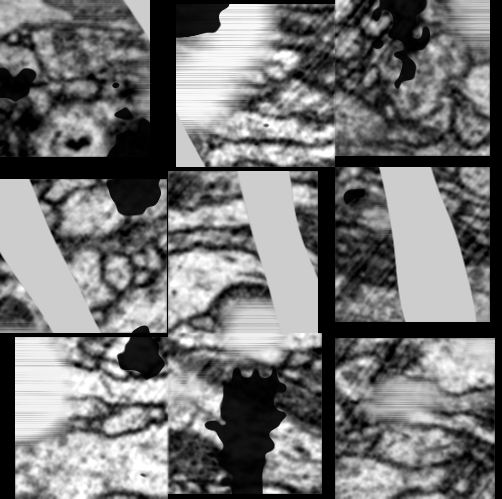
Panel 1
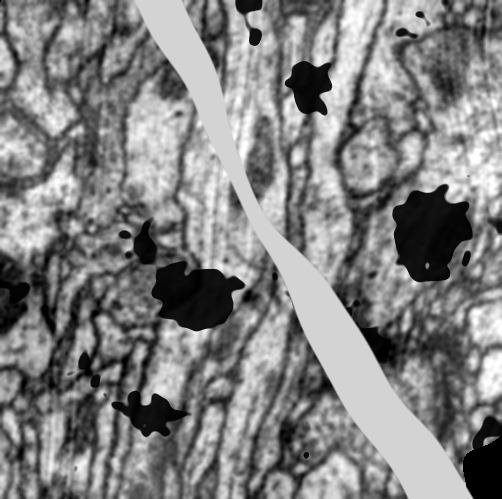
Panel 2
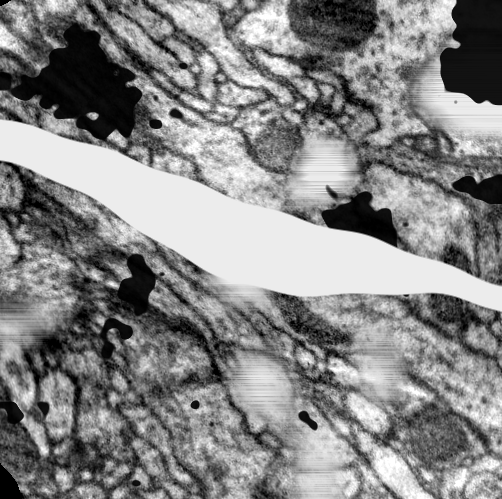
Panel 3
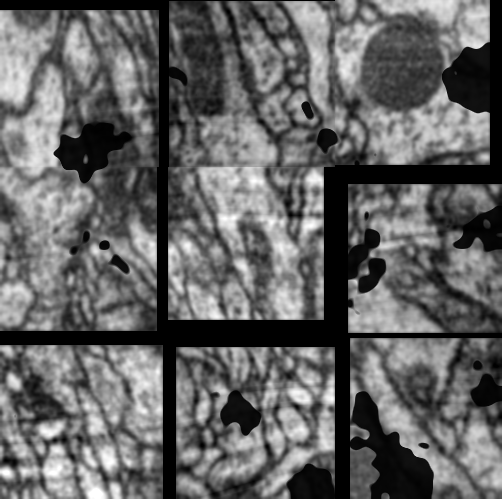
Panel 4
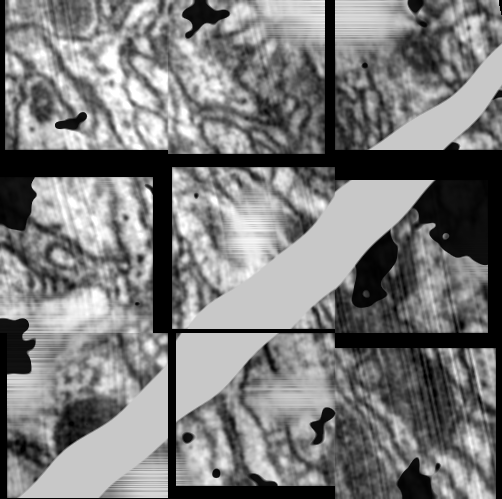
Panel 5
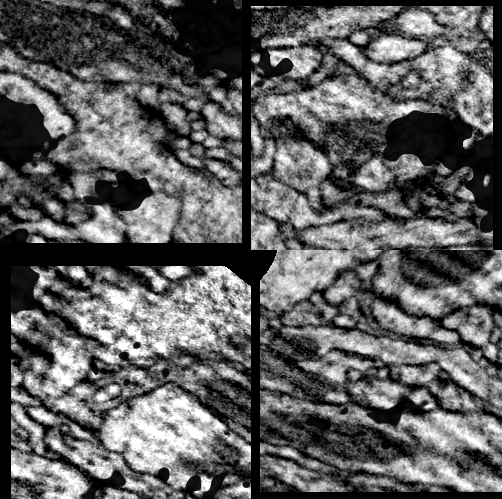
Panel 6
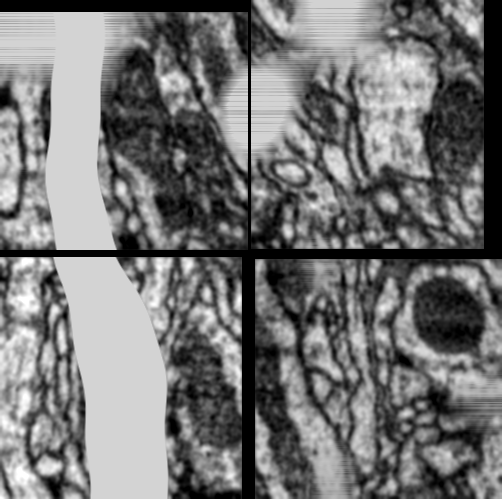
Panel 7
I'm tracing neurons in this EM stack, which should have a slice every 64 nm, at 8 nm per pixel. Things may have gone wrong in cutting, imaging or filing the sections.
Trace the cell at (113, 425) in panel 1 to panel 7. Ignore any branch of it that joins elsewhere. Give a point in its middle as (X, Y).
(334, 157)

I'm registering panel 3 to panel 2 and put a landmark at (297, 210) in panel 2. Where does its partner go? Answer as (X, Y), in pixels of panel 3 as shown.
(257, 322)

